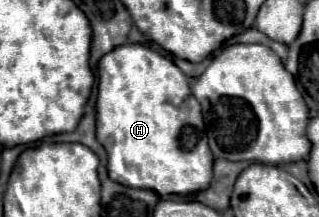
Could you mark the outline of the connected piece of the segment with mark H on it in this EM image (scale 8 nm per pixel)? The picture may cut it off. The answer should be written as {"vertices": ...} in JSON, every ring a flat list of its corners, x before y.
{"vertices":[[123,44,99,60,97,140,109,156,109,178,131,188,155,190,159,196,205,190,213,178,213,154,207,146,201,106,189,90,187,76,163,54,143,44]]}

